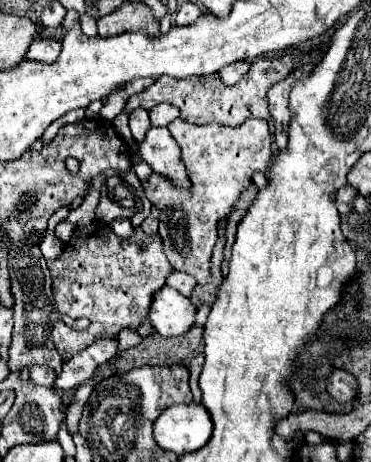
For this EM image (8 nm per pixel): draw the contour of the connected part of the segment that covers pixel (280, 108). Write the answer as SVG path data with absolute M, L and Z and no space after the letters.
M313 66L297 68L289 78L277 82L277 84L271 86L269 92L267 92L271 118L273 118L273 122L281 124L285 130L287 130L287 126L289 126L289 120L291 120L291 112L289 112L289 92L293 90L295 80L301 80L301 78L305 78L305 76L311 74L311 68L313 68Z

